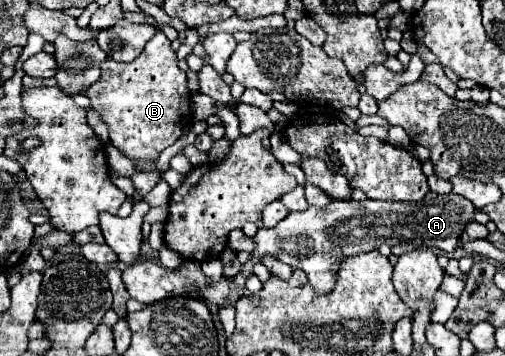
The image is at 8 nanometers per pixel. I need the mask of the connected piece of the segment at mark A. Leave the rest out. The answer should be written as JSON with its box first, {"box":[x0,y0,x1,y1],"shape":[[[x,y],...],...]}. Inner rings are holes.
{"box":[233,193,475,295],"shape":[[[449,193],[449,195],[429,195],[421,203],[389,203],[389,201],[333,201],[327,207],[311,207],[311,211],[289,213],[285,221],[273,229],[259,229],[255,235],[257,249],[251,253],[251,259],[243,264],[242,271],[233,277],[237,287],[245,287],[247,277],[253,273],[256,260],[261,255],[281,257],[283,263],[299,267],[307,273],[319,295],[329,293],[337,283],[337,271],[343,259],[373,251],[379,245],[387,243],[389,247],[399,243],[413,243],[415,247],[433,247],[441,251],[455,251],[459,235],[465,225],[473,221],[475,207],[469,199]],[[299,245],[303,251],[299,253]]]}

